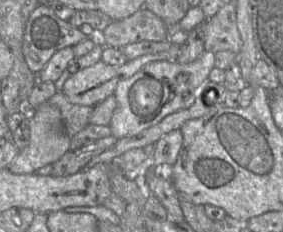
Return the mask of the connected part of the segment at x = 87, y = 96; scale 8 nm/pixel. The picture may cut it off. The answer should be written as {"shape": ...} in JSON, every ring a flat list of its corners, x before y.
{"shape":[[171,44,170,48,164,52,140,56,136,59,128,61,122,66,112,66,100,60,96,64,78,71,75,74,71,74,66,69,63,71,60,78,54,83,56,93,63,93,68,101,73,104,81,106,95,106,96,104,105,100,107,97,113,95,119,82,130,78,145,65,158,61,176,61,179,49,180,46]]}

